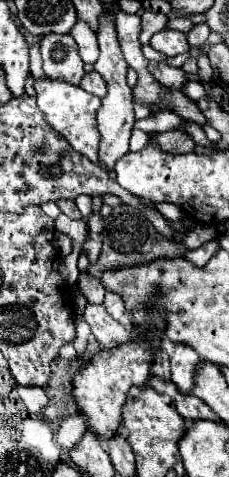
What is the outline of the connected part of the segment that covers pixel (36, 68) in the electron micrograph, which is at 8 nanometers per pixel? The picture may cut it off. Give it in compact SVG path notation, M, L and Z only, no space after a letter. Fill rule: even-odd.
M34 44L29 49L30 55L30 71L32 72L34 79L45 77L45 73L42 69L42 57L39 51L38 44Z

